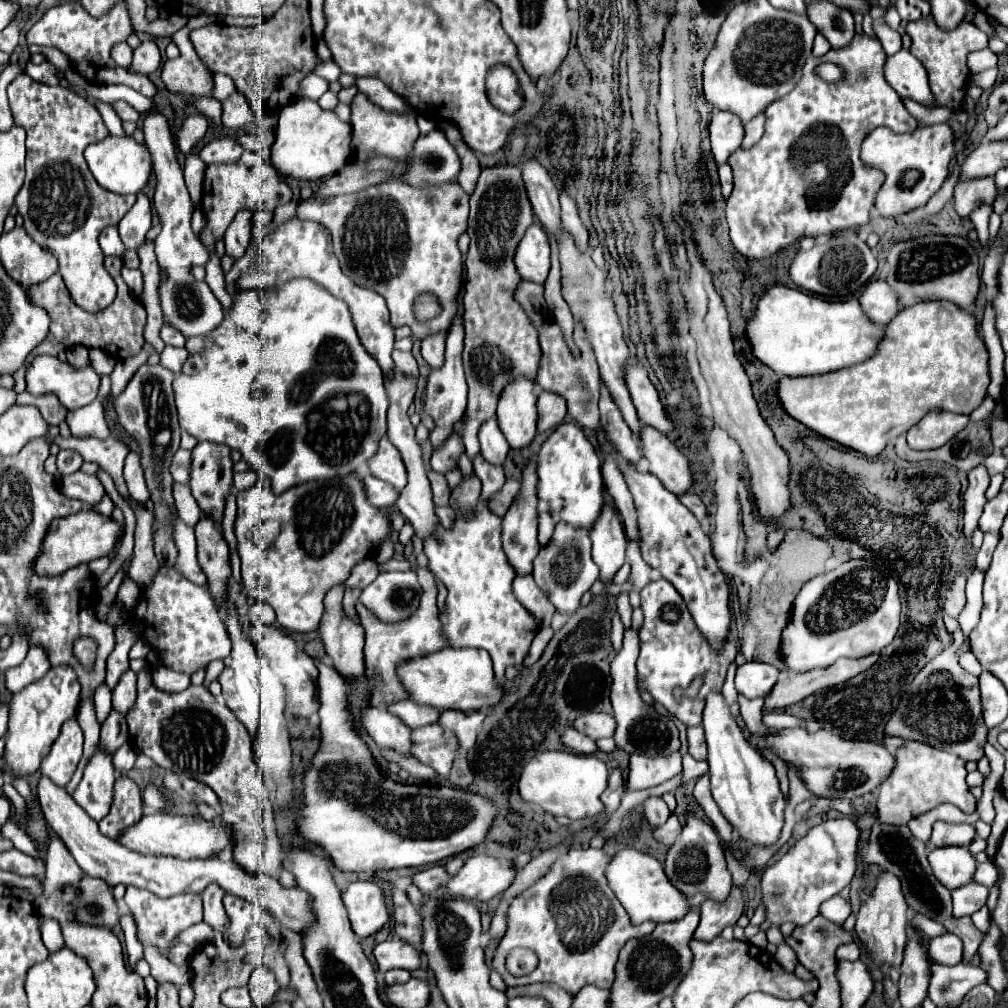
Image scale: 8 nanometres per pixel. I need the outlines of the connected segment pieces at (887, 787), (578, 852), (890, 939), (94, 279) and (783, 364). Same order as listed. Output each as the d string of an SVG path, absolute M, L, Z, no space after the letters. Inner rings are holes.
M905 742L905 746L901 746L895 754L893 772L879 786L879 798L877 798L879 822L907 826L909 820L929 812L931 808L935 808L937 804L943 804L943 802L951 802L951 804L959 806L963 812L975 812L977 800L969 792L965 776L967 776L965 762L959 756L941 752L929 744ZM909 748L911 748L911 752L907 752Z
M575 848L573 852L569 852L561 860L557 860L551 866L551 870L545 874L545 878L537 880L533 888L529 888L513 898L511 908L509 908L507 934L499 942L495 956L493 956L493 968L501 974L501 978L505 980L507 986L531 984L531 982L553 982L571 994L577 992L579 988L583 988L585 984L593 984L603 990L607 990L611 986L611 982L615 980L613 968L615 968L617 956L619 956L619 950L625 946L625 942L629 938L637 938L637 936L645 936L645 934L653 932L655 922L649 920L643 924L633 924L629 920L629 914L625 912L625 908L621 906L621 902L617 900L615 892L609 888L609 882L607 882L605 870L609 866L609 860L611 858L603 850ZM517 946L531 948L537 954L539 966L533 970L533 974L515 978L505 970L505 958Z
M879 872L877 876L877 884L873 888L873 892L869 894L869 900L865 900L861 904L861 910L857 912L857 924L855 924L855 932L857 936L867 944L867 954L877 962L885 962L889 968L895 966L899 968L901 960L903 960L903 948L907 942L907 900L901 892L901 880L897 880L897 876L893 876L893 872Z
M27 74L17 76L9 84L7 94L9 94L9 106L13 112L15 124L23 126L27 132L27 176L25 176L23 188L19 190L19 194L15 198L19 214L25 220L25 230L41 248L47 248L57 258L59 272L61 272L75 304L87 312L99 312L115 300L115 282L103 266L105 256L97 244L97 236L105 226L119 224L119 220L135 204L137 196L135 194L119 196L113 192L105 192L105 188L101 188L93 180L89 168L85 168L83 150L91 142L97 142L97 140L103 140L105 136L109 136L109 132L101 120L101 114L97 112L97 108L93 104L89 104L85 98L69 92L63 86L47 86L47 84L31 80Z
M771 286L757 300L753 316L747 320L745 336L753 356L781 376L827 374L847 366L855 366L871 358L883 328L869 322L859 302L827 302L819 296L787 286Z

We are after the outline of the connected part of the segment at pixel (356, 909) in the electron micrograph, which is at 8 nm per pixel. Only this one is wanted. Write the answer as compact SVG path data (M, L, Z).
M353 882L343 892L343 904L347 908L353 932L359 938L367 938L383 928L389 920L383 892L373 882Z

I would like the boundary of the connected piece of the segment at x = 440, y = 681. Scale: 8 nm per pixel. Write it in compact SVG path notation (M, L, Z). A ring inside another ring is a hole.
M443 648L427 656L405 660L397 666L397 678L405 688L409 700L441 710L477 710L497 704L503 696L501 684L495 682L489 654L475 648Z

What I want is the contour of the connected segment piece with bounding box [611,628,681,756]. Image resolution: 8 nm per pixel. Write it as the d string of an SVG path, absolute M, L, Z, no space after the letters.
M629 628L629 630L625 630L625 640L623 640L621 652L617 652L617 656L611 662L611 676L613 676L611 704L613 704L613 714L617 720L617 730L615 730L613 740L621 750L637 750L639 754L647 754L647 756L655 756L655 754L671 756L681 746L679 730L669 716L657 714L653 706L649 706L641 700L639 688L637 688L637 670L635 670L637 652L639 652L637 630Z

